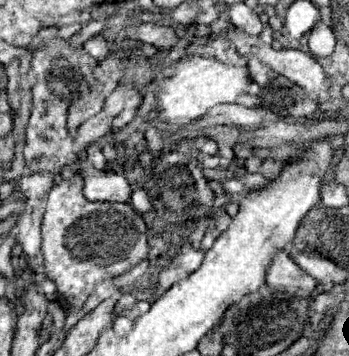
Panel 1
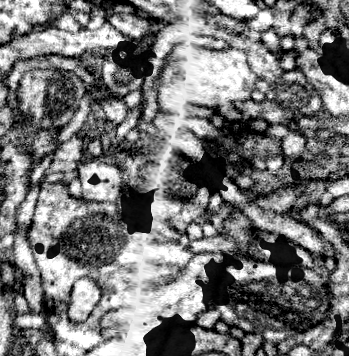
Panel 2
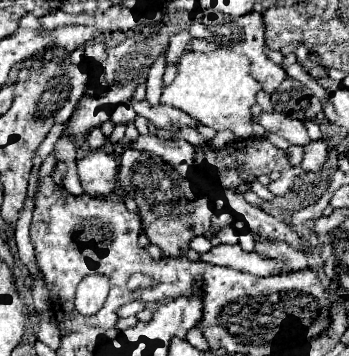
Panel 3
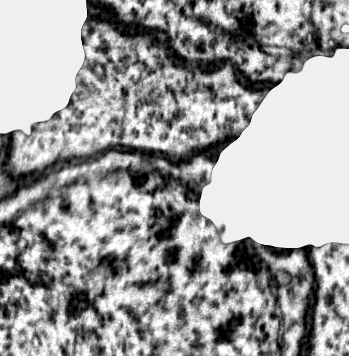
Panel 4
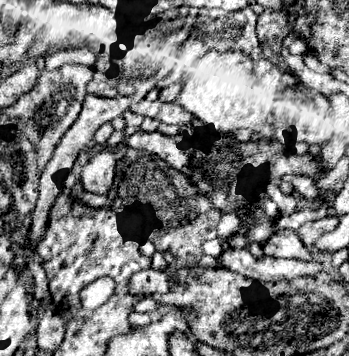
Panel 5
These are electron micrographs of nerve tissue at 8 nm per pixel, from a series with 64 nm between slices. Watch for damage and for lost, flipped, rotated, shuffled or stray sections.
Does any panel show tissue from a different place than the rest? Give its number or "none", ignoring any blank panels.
4

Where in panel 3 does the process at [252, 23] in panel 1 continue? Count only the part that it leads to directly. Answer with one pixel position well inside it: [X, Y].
[234, 1]

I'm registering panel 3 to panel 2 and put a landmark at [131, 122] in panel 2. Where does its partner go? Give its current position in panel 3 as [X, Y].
[133, 119]

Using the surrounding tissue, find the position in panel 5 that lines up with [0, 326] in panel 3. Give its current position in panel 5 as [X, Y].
[2, 330]

